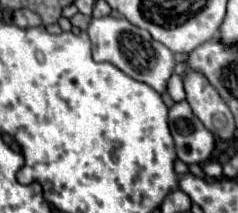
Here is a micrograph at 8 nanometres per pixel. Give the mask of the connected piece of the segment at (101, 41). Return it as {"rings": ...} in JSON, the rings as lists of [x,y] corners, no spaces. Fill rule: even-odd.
{"rings":[[[94,18],[88,26],[88,36],[92,40],[92,52],[96,62],[110,62],[116,68],[120,68],[124,74],[128,74],[134,80],[140,80],[154,88],[156,92],[166,92],[168,80],[174,74],[174,54],[160,42],[154,42],[148,30],[142,30],[134,24],[130,24],[126,18]]]}

